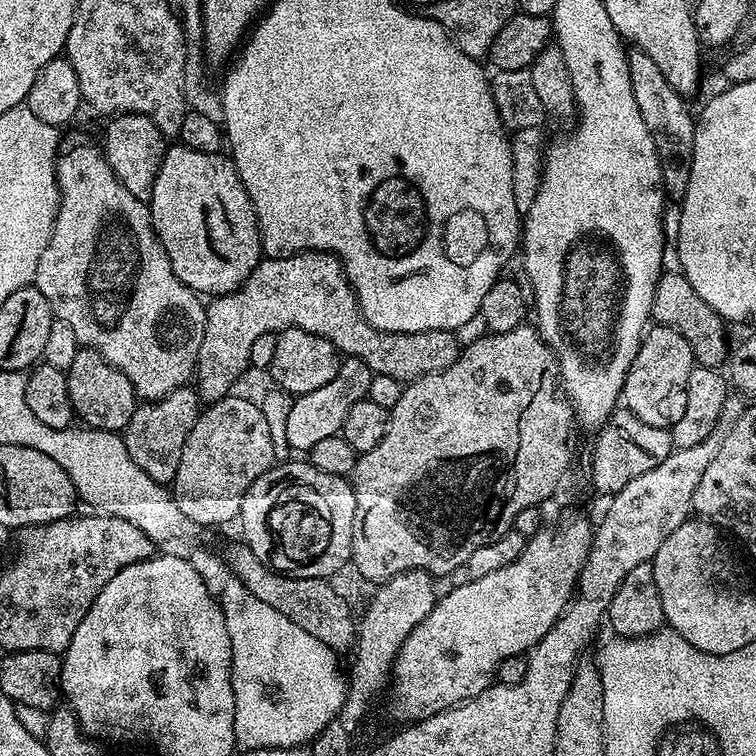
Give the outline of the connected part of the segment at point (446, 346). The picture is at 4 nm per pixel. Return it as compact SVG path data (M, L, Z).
M297 252L295 256L278 256L275 258L261 259L259 266L253 270L244 283L240 287L234 289L226 296L217 296L207 305L204 313L204 341L200 347L200 353L196 359L196 371L194 373L194 387L196 393L200 395L201 401L205 405L215 404L223 396L229 395L233 391L232 388L236 384L236 379L243 374L244 371L249 371L250 365L248 359L250 358L250 346L254 346L254 341L262 334L267 332L281 332L287 328L301 328L302 330L310 330L310 334L318 334L326 337L334 347L339 350L345 357L355 358L364 363L366 367L377 376L389 376L401 382L411 382L413 380L421 380L426 374L434 374L446 370L446 366L454 366L454 362L459 358L462 345L457 339L455 331L447 332L446 330L422 330L421 332L383 332L372 325L369 320L364 319L358 314L358 305L356 302L356 293L352 291L352 285L348 282L348 277L344 274L344 266L340 263L337 257L333 256L331 252Z

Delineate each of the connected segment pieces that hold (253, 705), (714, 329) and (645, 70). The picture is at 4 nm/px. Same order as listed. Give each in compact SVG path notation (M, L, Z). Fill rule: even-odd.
M229 578L226 582L226 590L222 590L222 594L218 597L220 601L220 609L226 618L226 634L230 634L230 646L232 647L232 689L234 690L234 738L236 739L237 749L240 750L262 750L263 748L297 748L299 744L308 744L315 740L316 735L320 733L324 727L332 720L336 719L336 715L342 710L345 700L348 698L348 686L346 683L345 673L340 673L340 664L337 653L330 651L322 642L318 642L318 638L314 638L314 634L306 634L306 630L302 630L302 626L294 626L294 622L290 622L290 618L286 618L286 614L278 614L278 610L274 610L274 606L266 606L266 602L254 598L254 594L250 594L250 590L246 590L246 586L239 578Z
M665 271L661 275L654 290L651 319L656 324L665 324L678 330L678 334L682 334L682 338L690 342L692 355L699 367L719 369L727 361L730 355L730 343L728 344L728 336L724 333L726 321L714 309L706 306L702 298L698 298L698 294L690 286L683 272Z
M635 46L627 49L628 69L630 70L630 90L634 90L634 102L638 102L638 110L642 114L642 122L646 122L646 130L652 133L654 146L658 150L658 166L660 167L660 183L664 186L664 191L673 201L683 200L686 194L686 186L690 186L690 162L694 162L694 130L696 121L693 113L688 113L689 101L666 82L656 63L642 49Z

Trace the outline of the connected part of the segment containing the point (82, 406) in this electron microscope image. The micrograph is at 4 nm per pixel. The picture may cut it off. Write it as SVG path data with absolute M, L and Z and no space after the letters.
M81 346L78 354L74 354L74 362L70 362L67 370L68 389L73 413L80 416L89 428L102 428L106 431L123 433L124 428L132 420L132 415L138 403L138 397L130 378L122 374L102 354L93 348Z

